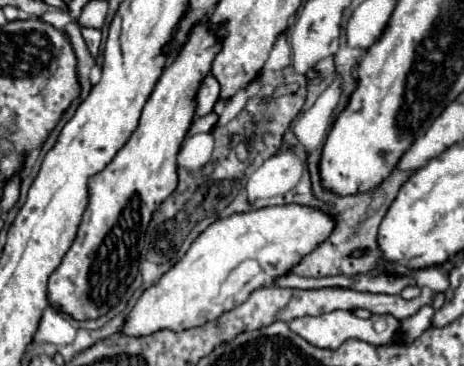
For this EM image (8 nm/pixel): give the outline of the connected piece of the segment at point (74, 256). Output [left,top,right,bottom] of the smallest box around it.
[47,23,221,321]

